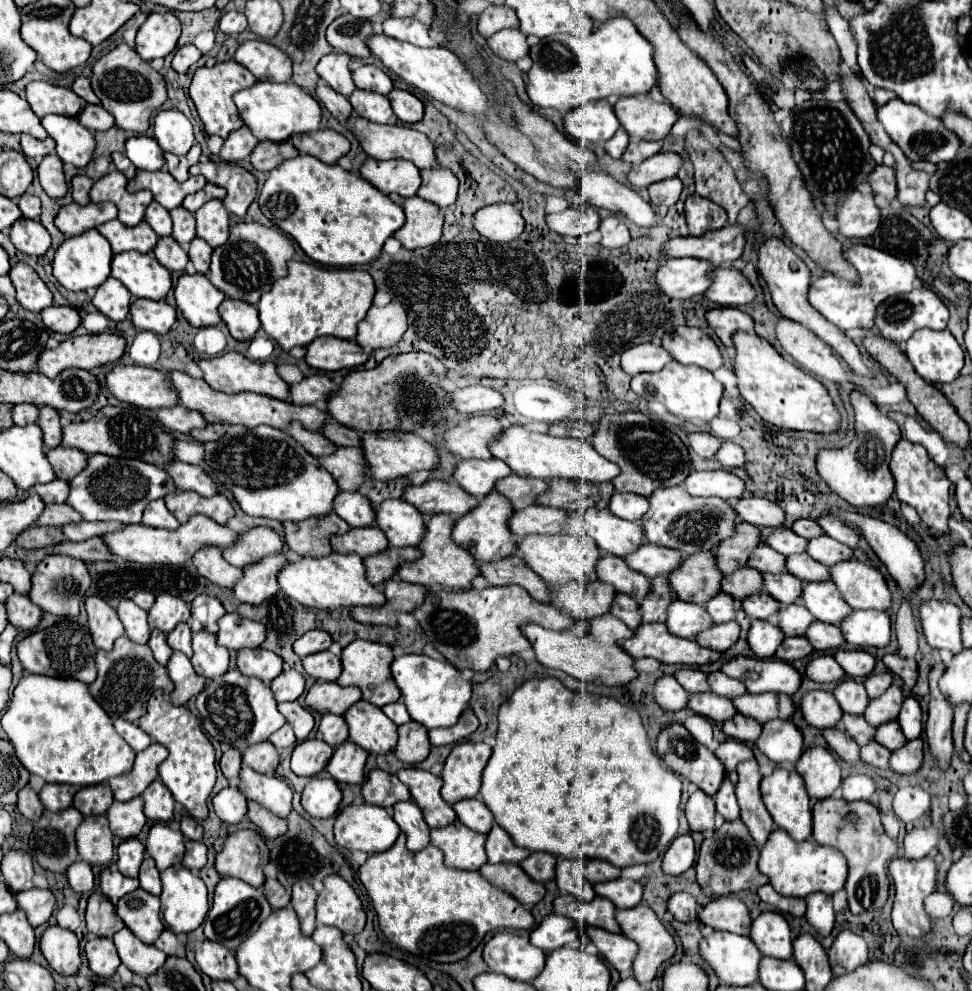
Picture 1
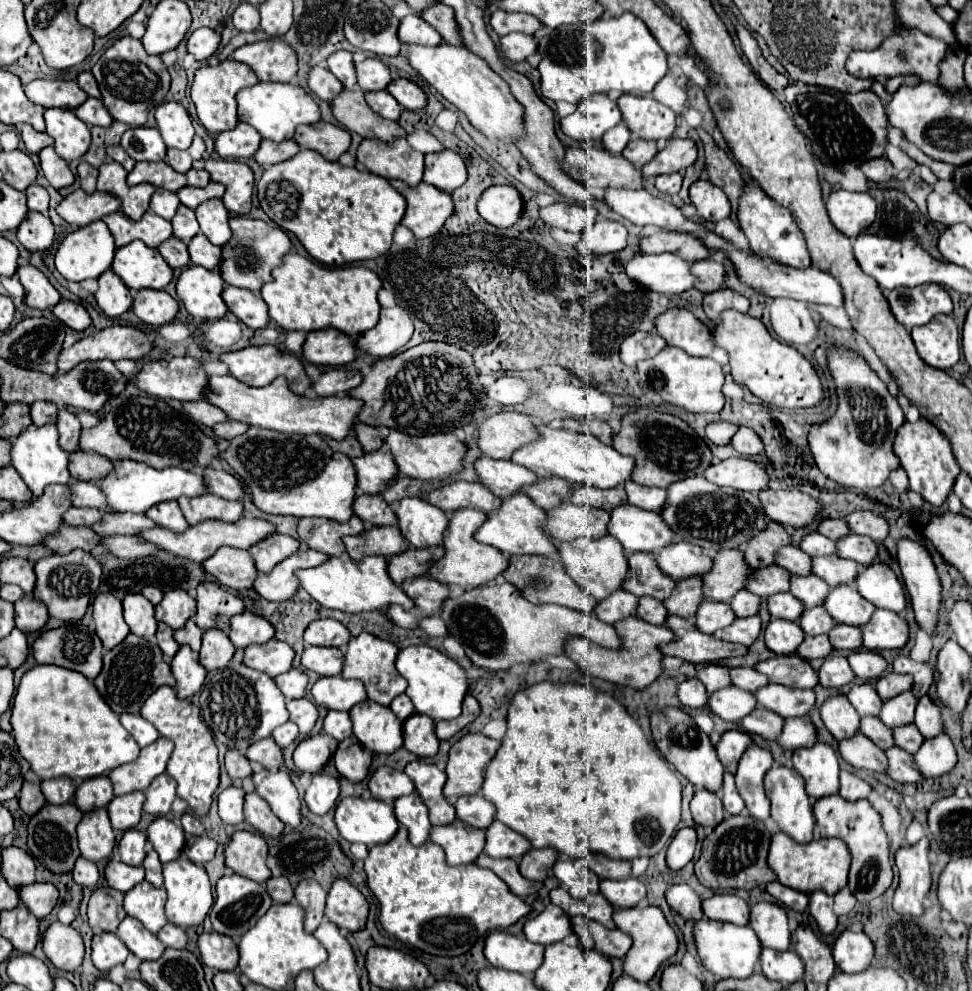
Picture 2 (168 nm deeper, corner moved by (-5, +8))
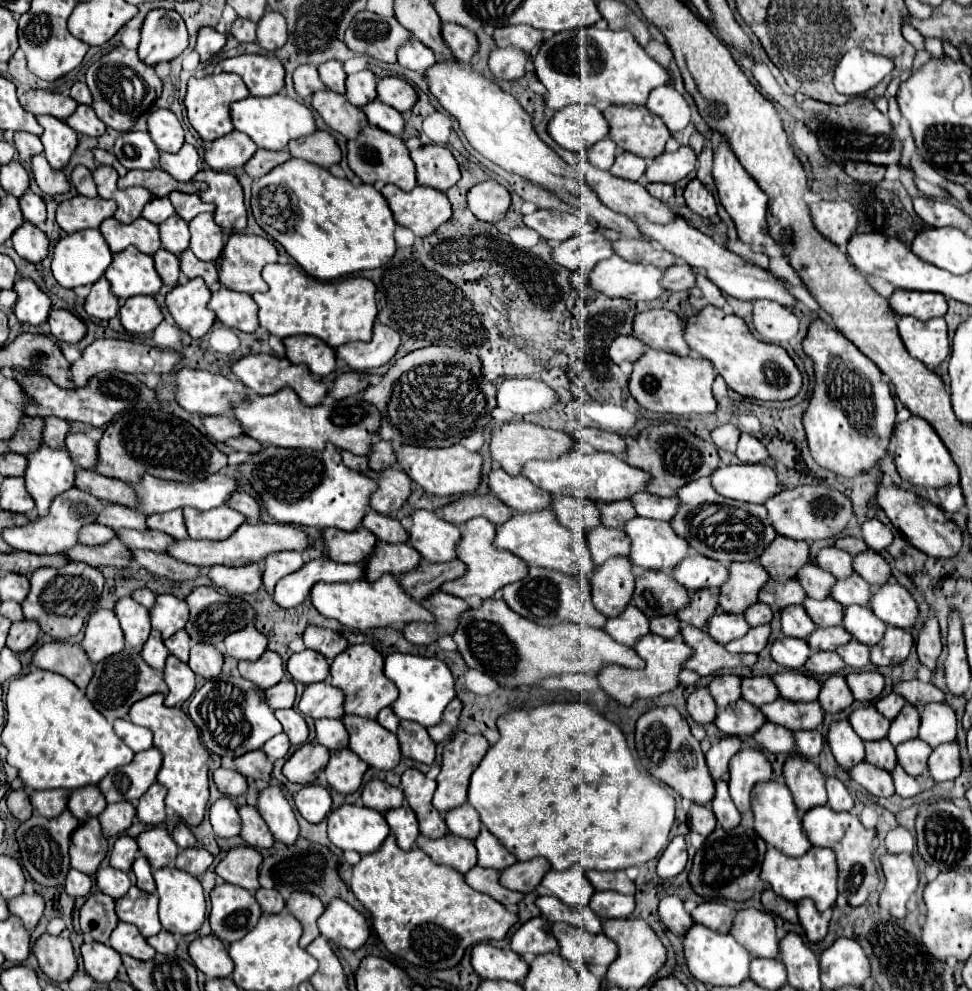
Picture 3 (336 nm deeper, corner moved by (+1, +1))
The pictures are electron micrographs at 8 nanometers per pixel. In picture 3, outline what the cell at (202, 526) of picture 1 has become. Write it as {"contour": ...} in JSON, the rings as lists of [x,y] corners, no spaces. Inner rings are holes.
{"contour":[[[256,523],[256,525],[240,525],[228,539],[224,541],[208,541],[208,539],[184,539],[174,543],[168,553],[184,563],[190,565],[198,565],[198,567],[214,567],[214,565],[226,565],[226,567],[240,567],[240,565],[248,565],[248,563],[256,563],[262,561],[264,557],[268,557],[270,553],[276,551],[306,551],[312,545],[310,537],[294,527],[294,525],[280,525],[280,523]]]}

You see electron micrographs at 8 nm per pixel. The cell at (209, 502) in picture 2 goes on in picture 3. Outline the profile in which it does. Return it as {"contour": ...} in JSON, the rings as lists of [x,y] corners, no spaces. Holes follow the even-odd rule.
{"contour":[[[226,505],[210,509],[210,511],[186,507],[184,521],[188,527],[188,535],[192,539],[222,541],[222,539],[228,539],[246,521],[246,517]]]}

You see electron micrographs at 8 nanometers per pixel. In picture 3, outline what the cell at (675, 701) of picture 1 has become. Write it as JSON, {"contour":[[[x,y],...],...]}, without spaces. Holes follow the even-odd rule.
{"contour":[[[706,687],[696,689],[688,697],[688,713],[696,723],[700,723],[700,725],[712,723],[716,717],[716,711],[718,711],[718,707],[716,707],[716,703],[714,703],[714,699]]]}

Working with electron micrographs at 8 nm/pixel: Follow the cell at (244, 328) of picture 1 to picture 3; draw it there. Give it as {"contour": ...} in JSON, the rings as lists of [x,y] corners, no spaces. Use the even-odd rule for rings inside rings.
{"contour":[[[220,287],[216,293],[212,293],[208,307],[216,313],[216,317],[224,325],[228,325],[232,329],[238,329],[244,333],[254,333],[260,325],[258,307],[248,293]]]}

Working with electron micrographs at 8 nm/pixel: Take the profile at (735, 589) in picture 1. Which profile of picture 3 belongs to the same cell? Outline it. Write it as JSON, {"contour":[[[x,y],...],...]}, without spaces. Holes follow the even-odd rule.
{"contour":[[[790,579],[788,583],[776,583],[770,581],[760,591],[760,601],[768,603],[772,609],[784,609],[790,605],[802,605],[806,599],[806,591],[800,587],[796,579]]]}

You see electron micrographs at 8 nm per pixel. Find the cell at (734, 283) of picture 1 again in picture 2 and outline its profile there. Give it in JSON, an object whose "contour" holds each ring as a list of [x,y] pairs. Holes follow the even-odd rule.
{"contour":[[[708,258],[708,260],[694,262],[692,274],[698,278],[698,282],[696,282],[694,288],[698,288],[704,294],[724,288],[724,282],[726,282],[726,266],[722,262],[718,262],[718,260]]]}

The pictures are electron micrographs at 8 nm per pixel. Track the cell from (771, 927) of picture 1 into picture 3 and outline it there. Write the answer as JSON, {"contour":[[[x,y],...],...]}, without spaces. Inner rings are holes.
{"contour":[[[740,909],[734,917],[730,935],[748,947],[752,957],[778,957],[778,937],[774,919],[758,909]]]}

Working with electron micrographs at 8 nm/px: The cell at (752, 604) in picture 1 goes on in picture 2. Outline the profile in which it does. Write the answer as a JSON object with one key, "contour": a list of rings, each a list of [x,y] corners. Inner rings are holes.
{"contour":[[[782,592],[782,594],[774,594],[770,598],[766,598],[768,604],[768,612],[774,618],[786,618],[786,620],[798,620],[804,606],[800,600],[796,600],[790,592]]]}

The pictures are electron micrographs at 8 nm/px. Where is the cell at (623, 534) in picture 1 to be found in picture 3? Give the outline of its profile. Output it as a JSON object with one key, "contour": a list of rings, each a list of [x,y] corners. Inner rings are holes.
{"contour":[[[634,517],[624,527],[626,535],[632,539],[630,561],[636,567],[670,573],[684,555],[688,555],[688,541],[680,539],[670,523]]]}

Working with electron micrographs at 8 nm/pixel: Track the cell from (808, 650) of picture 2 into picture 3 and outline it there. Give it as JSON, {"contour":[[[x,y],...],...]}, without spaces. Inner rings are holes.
{"contour":[[[818,651],[806,663],[806,669],[814,675],[836,675],[844,667],[846,667],[846,663],[834,651]]]}

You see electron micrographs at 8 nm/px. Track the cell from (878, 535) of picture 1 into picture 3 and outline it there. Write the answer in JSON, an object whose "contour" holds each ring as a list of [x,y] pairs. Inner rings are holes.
{"contour":[[[930,617],[924,625],[924,629],[920,631],[920,637],[918,637],[918,657],[920,657],[920,663],[926,665],[930,671],[936,669],[936,661],[942,653],[942,641],[940,641],[940,627],[938,627],[938,621],[936,617]]]}

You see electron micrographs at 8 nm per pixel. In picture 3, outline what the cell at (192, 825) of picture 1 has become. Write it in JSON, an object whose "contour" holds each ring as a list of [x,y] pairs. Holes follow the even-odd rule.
{"contour":[[[178,823],[176,829],[172,831],[172,837],[180,849],[188,849],[196,845],[196,837],[190,833],[190,829],[184,823]]]}

